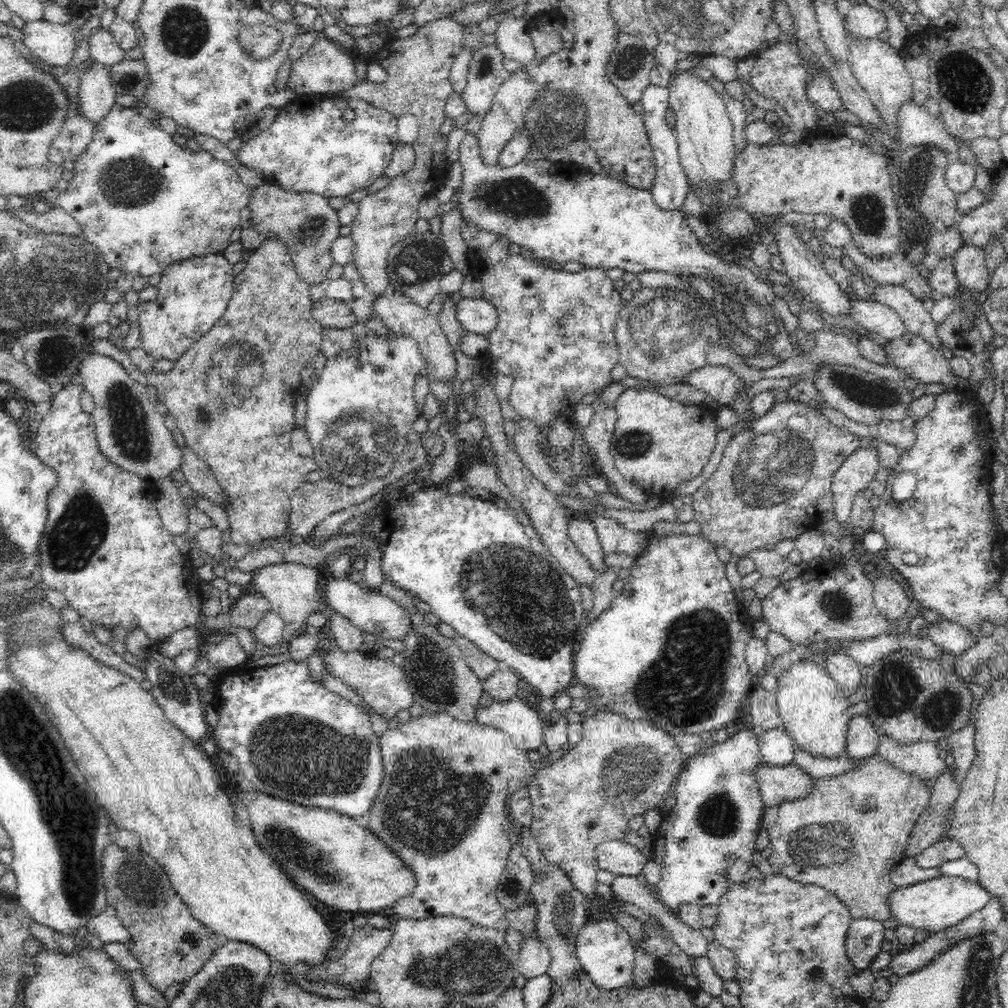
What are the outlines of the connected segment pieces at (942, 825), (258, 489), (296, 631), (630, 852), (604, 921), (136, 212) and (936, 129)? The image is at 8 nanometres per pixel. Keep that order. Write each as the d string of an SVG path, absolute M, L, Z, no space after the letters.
M950 763L933 782L929 803L918 817L908 838L906 858L915 859L922 850L938 842L941 834L949 828L948 810L956 802L961 784L953 778Z
M270 235L266 241L262 241L261 246L249 252L248 260L246 261L246 268L234 278L234 292L228 304L228 309L224 312L224 316L218 319L218 322L212 328L199 338L192 346L180 357L174 361L172 370L165 374L158 372L141 372L137 370L129 359L128 353L114 347L111 338L92 340L92 348L96 354L108 356L121 364L121 366L129 373L129 376L142 385L155 386L157 388L156 396L162 401L162 404L168 408L168 413L172 414L182 436L188 447L193 450L196 456L208 465L212 470L212 474L216 477L216 481L222 486L222 493L226 493L230 497L230 504L222 506L222 509L228 513L230 517L230 536L234 544L252 544L258 540L268 540L268 538L275 538L282 536L284 530L287 528L286 522L289 518L291 510L290 500L294 494L294 490L300 486L300 483L306 481L306 475L309 472L318 471L314 456L304 457L295 454L290 449L290 436L296 428L294 422L294 406L297 395L299 394L299 387L301 385L300 375L304 368L312 365L314 356L320 352L322 348L322 332L325 326L322 326L316 319L313 318L312 308L313 303L309 296L310 285L300 279L297 274L292 259L288 257L288 249L284 247L284 243L280 243L278 239L272 239Z
M293 562L276 563L275 565L262 566L260 570L252 570L253 580L250 581L250 584L254 585L256 592L260 592L264 598L270 601L271 610L277 612L285 622L283 630L283 642L285 643L283 646L265 650L265 654L270 659L276 654L289 652L290 640L294 636L303 634L310 614L327 614L329 612L328 603L324 601L324 595L320 590L320 584L318 584L320 570L320 567L310 568L302 563Z
M607 841L596 850L597 862L602 870L615 876L638 876L649 860L644 852L623 841Z
M590 917L578 933L575 955L581 968L603 990L624 989L634 978L635 945L631 936L614 918Z
M118 104L112 105L108 114L98 124L94 125L92 142L88 144L88 148L80 156L76 156L73 170L73 177L69 180L67 188L64 191L59 191L58 197L55 199L59 201L58 206L62 207L68 215L72 215L74 220L80 223L83 230L82 236L87 242L97 247L101 252L102 261L108 264L108 267L120 269L122 274L130 273L140 277L162 274L164 270L168 269L168 266L191 257L222 256L224 249L230 246L231 234L239 226L240 216L238 213L242 208L248 206L250 197L254 192L254 189L246 186L238 173L225 162L216 160L212 154L205 150L194 152L188 148L182 148L172 139L169 133L163 131L160 126L154 126L152 121L138 113L137 109Z
M906 101L897 114L897 139L906 146L932 145L942 149L951 162L958 161L960 141L952 138L928 109Z

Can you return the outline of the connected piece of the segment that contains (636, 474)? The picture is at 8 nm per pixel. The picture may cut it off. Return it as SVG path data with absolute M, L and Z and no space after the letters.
M647 388L626 389L614 403L616 407L615 431L612 435L609 454L612 455L615 469L634 489L644 490L648 498L666 496L676 491L686 480L696 478L708 461L716 442L716 416L708 410L698 408L698 405L685 405L678 400L670 399L658 391Z

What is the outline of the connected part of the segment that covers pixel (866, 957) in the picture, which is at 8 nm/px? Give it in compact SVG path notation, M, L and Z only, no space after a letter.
M872 918L854 919L847 930L846 955L857 969L868 968L881 951L884 924Z

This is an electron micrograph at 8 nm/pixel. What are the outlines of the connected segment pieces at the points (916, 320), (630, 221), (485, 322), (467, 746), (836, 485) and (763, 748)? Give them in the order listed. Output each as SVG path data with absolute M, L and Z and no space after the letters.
M884 285L873 288L870 299L892 308L904 321L907 332L919 334L926 342L937 349L943 342L937 333L937 325L926 314L927 307L920 299L916 299L902 285Z
M466 132L459 144L458 161L462 165L462 188L458 188L452 200L458 200L458 209L462 211L463 221L472 221L482 231L505 237L511 244L516 244L535 259L551 259L564 266L568 262L578 262L585 268L613 269L619 268L635 276L646 272L664 272L678 277L705 277L710 286L719 286L726 292L738 290L755 296L760 307L773 305L775 294L772 284L764 276L752 273L742 266L736 266L714 253L707 254L684 219L683 211L662 210L653 201L653 194L648 190L632 188L604 174L570 174L570 171L556 170L547 159L524 160L514 166L514 172L494 172L483 164L478 139Z
M462 298L456 303L456 318L464 332L490 334L498 326L497 309L484 299Z
M423 712L417 720L388 729L380 736L379 744L384 777L362 824L388 844L416 875L416 888L392 906L392 914L413 919L452 915L505 932L509 927L507 910L499 903L496 889L513 848L508 839L511 825L507 810L508 783L521 779L529 786L537 776L532 760L515 746L508 734L478 721L460 722L448 712L438 715Z
M859 446L835 472L832 480L833 512L841 529L850 527L851 508L858 493L866 493L867 484L878 472L878 450Z
M778 726L767 731L760 738L760 753L763 760L772 766L786 766L793 763L795 749L799 749L792 737Z

